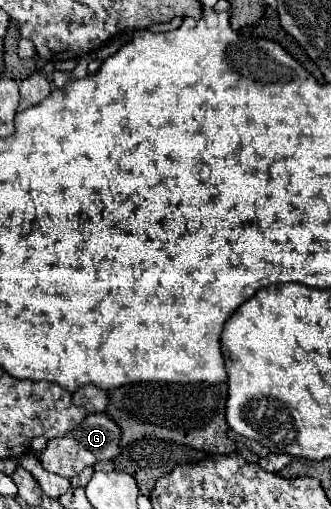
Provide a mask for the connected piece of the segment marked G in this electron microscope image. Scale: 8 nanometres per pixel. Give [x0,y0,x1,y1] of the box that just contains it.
[38,413,122,479]

